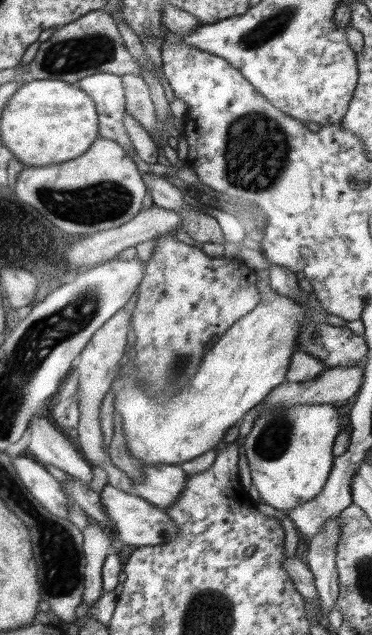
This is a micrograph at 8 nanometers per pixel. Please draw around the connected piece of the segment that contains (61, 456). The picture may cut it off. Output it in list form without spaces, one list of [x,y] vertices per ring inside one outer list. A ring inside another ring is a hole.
[[[35,418],[29,424],[30,439],[27,449],[39,463],[54,465],[68,475],[90,484],[94,479],[92,467],[78,452],[67,432],[58,431],[50,421]]]

